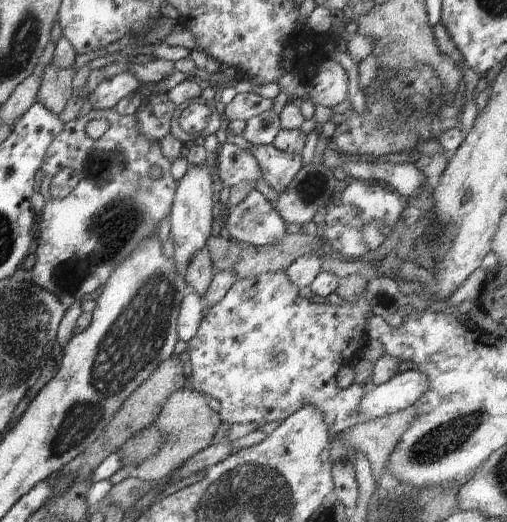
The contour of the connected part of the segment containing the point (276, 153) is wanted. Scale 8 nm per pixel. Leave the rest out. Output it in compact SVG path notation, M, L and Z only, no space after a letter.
M272 144L252 146L251 154L261 169L261 177L268 187L280 196L301 170L301 154L289 154Z

